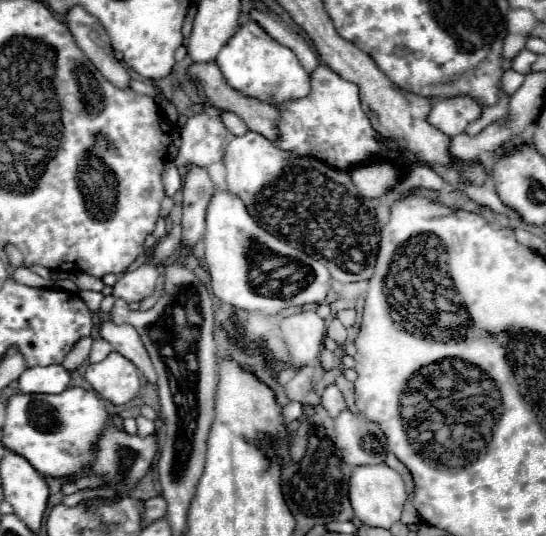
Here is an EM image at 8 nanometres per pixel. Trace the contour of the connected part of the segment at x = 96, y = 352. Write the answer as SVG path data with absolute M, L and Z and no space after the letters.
M96 339L96 341L94 341L94 345L92 345L90 363L98 363L98 361L106 359L106 357L108 357L108 353L112 353L112 351L114 351L114 347L112 347L108 341L104 341L104 339Z

